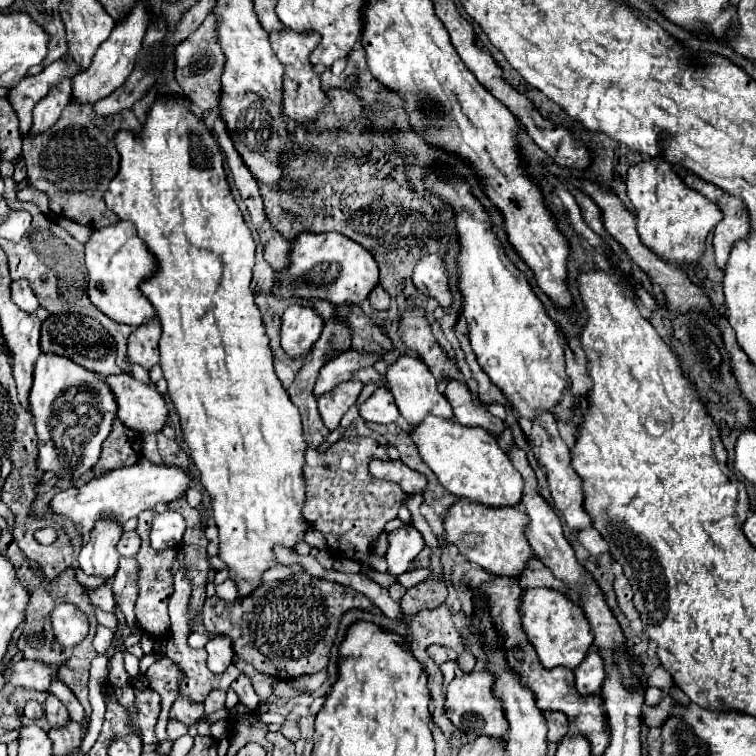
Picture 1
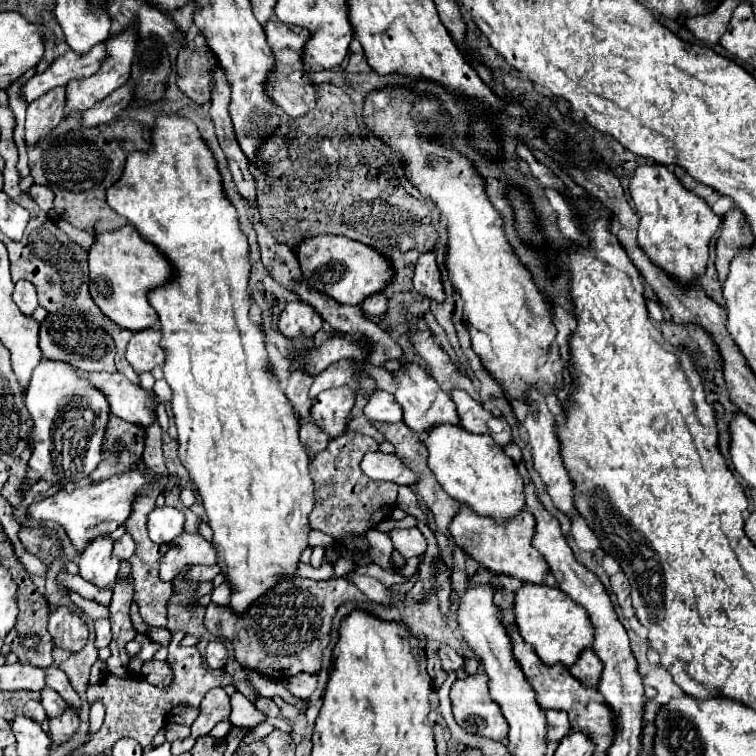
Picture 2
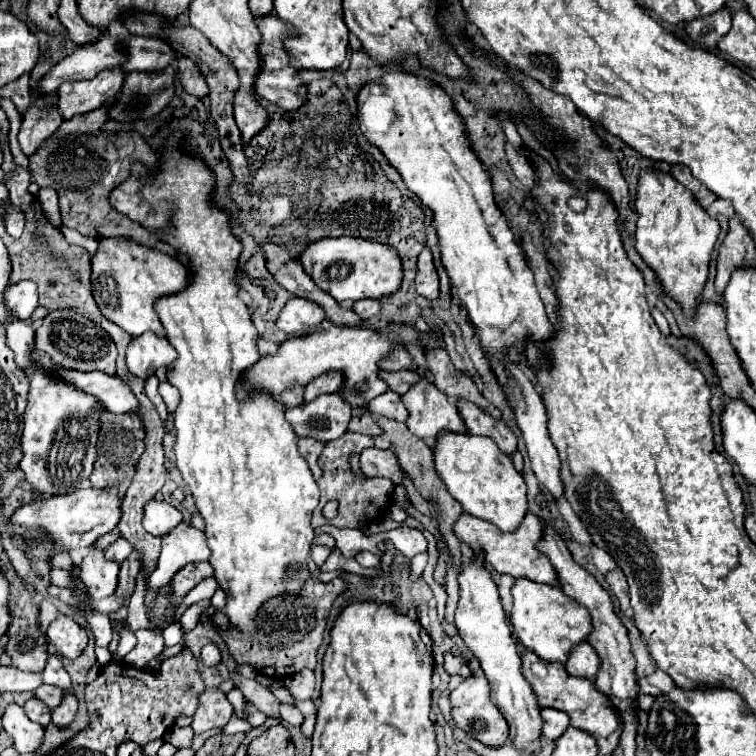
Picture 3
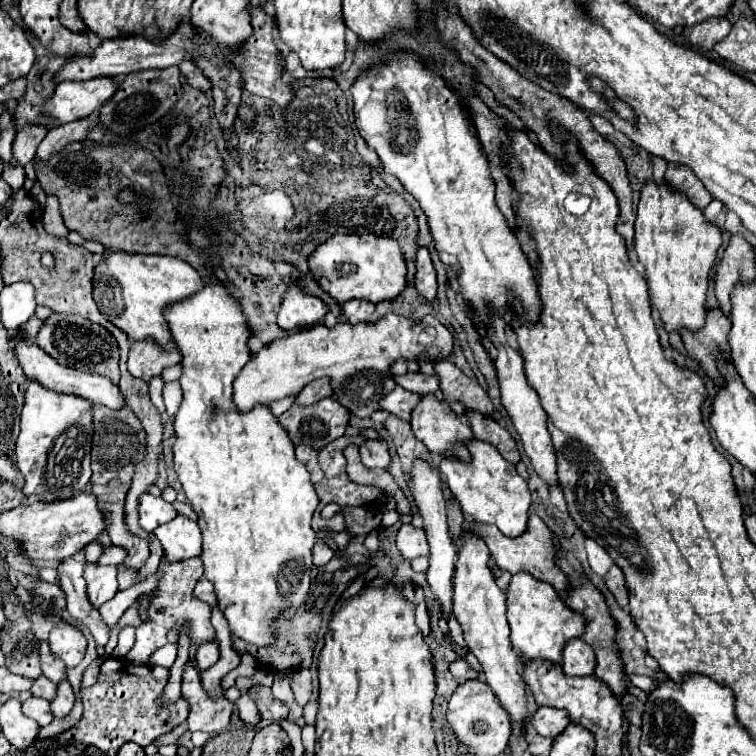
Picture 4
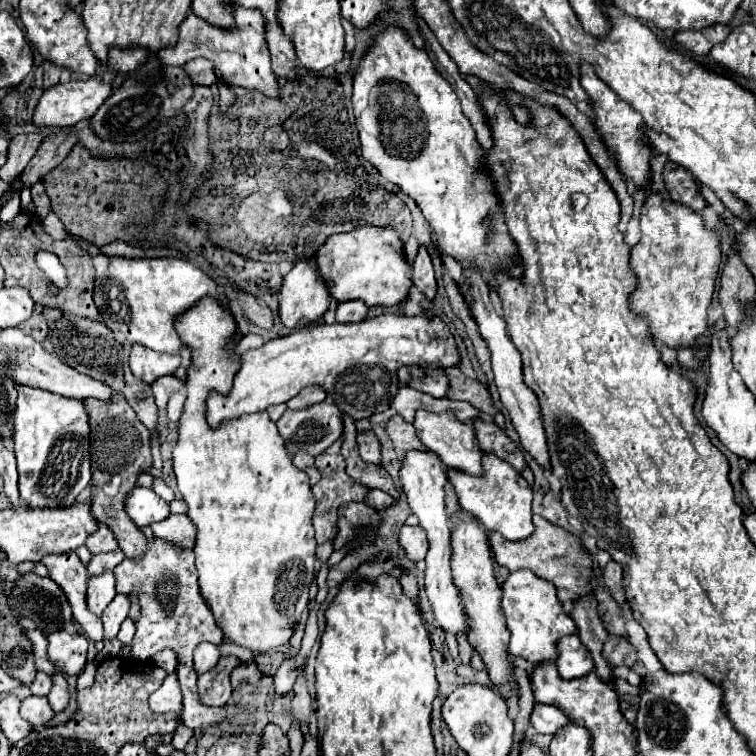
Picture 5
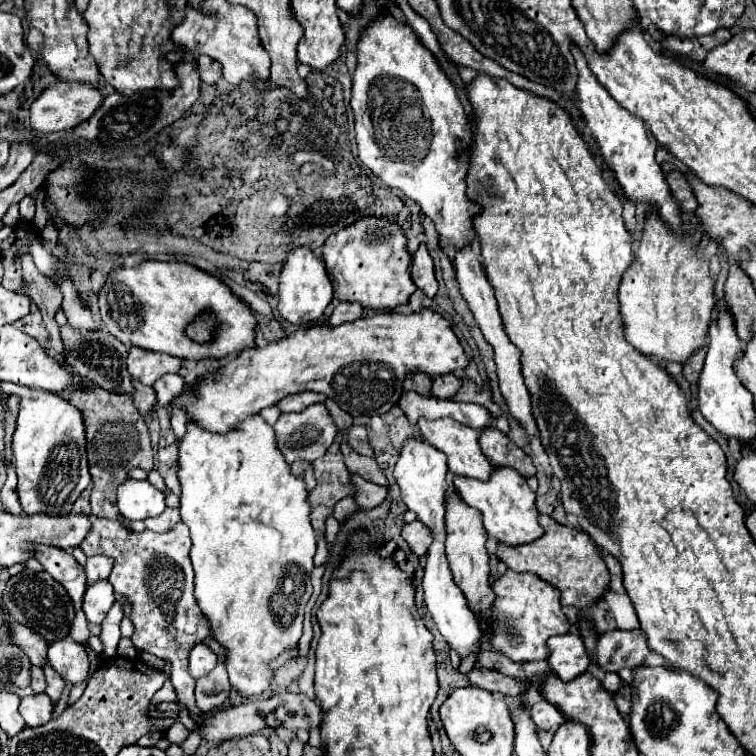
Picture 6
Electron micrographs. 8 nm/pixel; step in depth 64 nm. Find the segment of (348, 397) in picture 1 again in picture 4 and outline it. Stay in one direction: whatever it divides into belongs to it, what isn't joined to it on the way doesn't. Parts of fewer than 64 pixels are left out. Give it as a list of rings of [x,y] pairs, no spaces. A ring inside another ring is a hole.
[[[322,398],[312,406],[292,406],[280,416],[280,424],[288,430],[292,442],[324,448],[344,436],[350,412],[334,398]]]

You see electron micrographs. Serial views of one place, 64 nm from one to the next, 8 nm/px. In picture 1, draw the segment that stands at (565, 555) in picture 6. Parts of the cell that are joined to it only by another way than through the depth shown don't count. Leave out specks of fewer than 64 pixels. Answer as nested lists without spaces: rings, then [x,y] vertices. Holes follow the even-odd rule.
[[[460,498],[448,508],[442,524],[446,542],[454,544],[468,562],[482,566],[486,572],[520,576],[528,568],[528,560],[534,556],[534,550],[524,534],[528,516],[520,504],[506,506],[506,510],[490,510],[490,506],[478,506],[478,502],[466,502],[466,498]]]

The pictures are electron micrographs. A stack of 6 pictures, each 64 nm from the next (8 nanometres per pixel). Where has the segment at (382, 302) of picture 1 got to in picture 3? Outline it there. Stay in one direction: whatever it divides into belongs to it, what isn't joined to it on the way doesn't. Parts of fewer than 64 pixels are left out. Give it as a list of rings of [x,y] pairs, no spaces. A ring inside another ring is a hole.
[[[374,298],[358,300],[358,302],[354,302],[352,308],[362,320],[368,320],[368,318],[372,318],[372,316],[376,316],[380,312],[380,300],[374,300]]]

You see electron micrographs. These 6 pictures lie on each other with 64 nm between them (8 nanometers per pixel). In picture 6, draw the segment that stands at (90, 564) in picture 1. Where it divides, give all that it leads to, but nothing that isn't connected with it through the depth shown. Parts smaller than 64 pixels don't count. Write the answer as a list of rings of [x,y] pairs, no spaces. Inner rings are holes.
[[[108,578],[90,584],[86,590],[86,596],[84,596],[84,604],[82,604],[86,620],[94,622],[94,624],[102,624],[106,612],[114,604],[114,600],[116,600],[114,590],[112,590]]]

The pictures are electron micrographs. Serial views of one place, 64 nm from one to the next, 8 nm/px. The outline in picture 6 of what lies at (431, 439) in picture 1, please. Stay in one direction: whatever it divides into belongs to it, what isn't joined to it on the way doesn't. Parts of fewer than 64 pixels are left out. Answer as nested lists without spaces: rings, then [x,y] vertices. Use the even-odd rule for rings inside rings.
[[[508,466],[494,468],[486,482],[466,478],[466,476],[454,476],[454,486],[456,486],[462,502],[466,502],[468,506],[482,512],[484,528],[486,528],[488,536],[492,536],[494,540],[500,540],[510,546],[518,546],[518,544],[526,544],[526,542],[532,542],[542,536],[544,530],[538,524],[540,514],[534,504],[536,494],[528,488],[526,478],[520,476],[518,472],[514,472],[512,468],[508,468]]]

